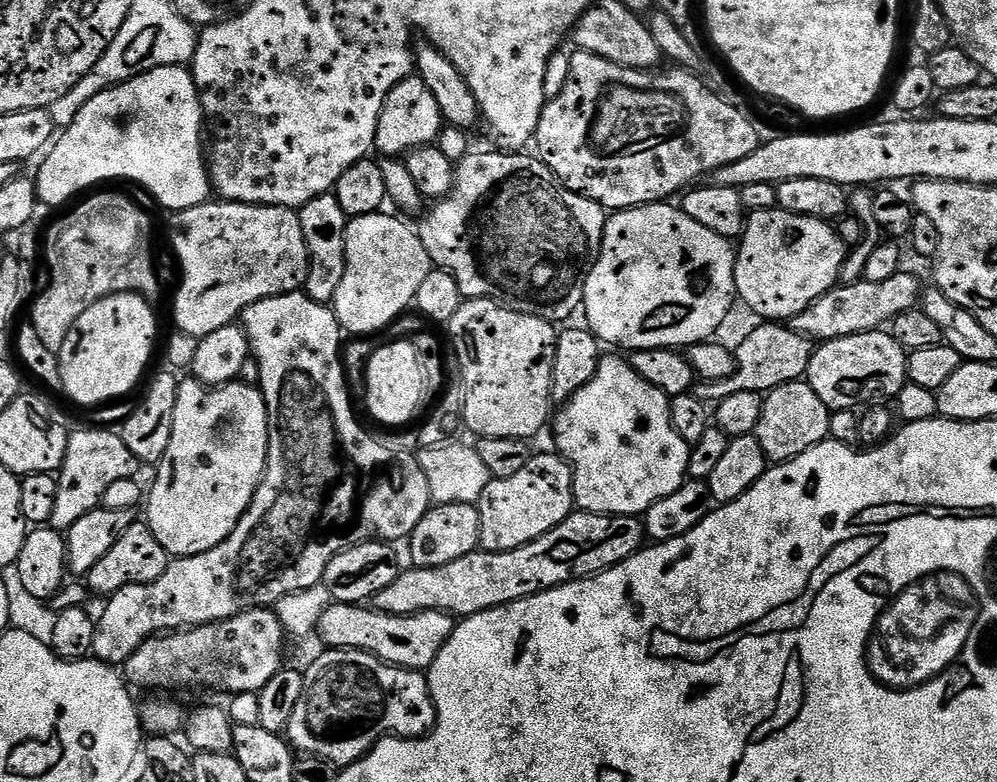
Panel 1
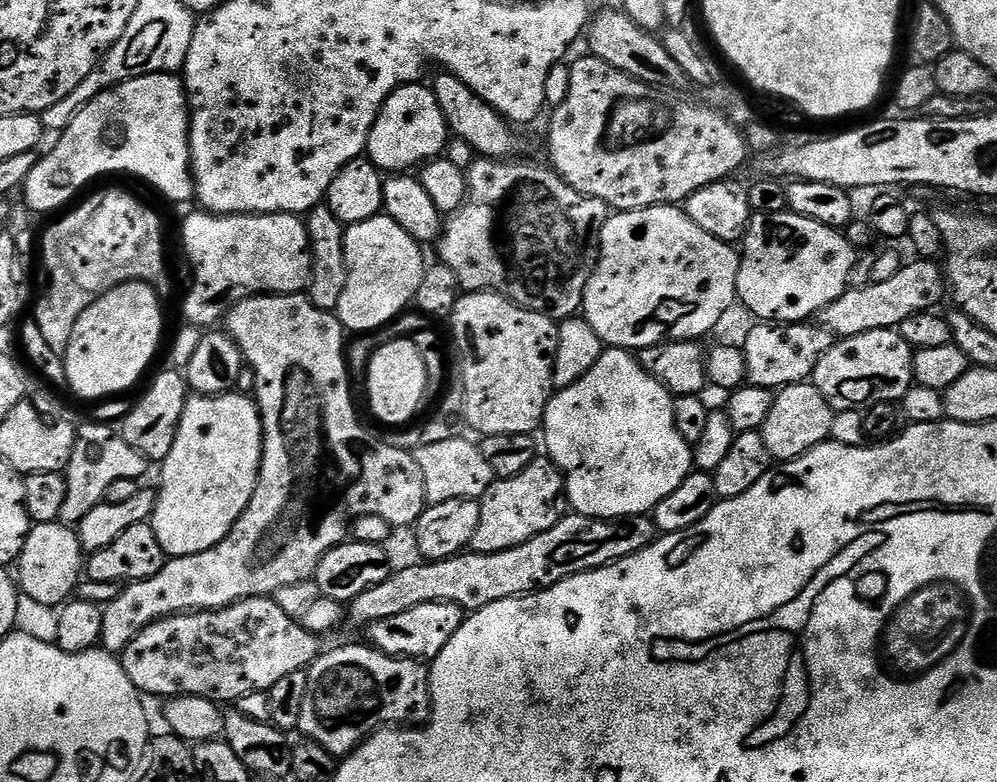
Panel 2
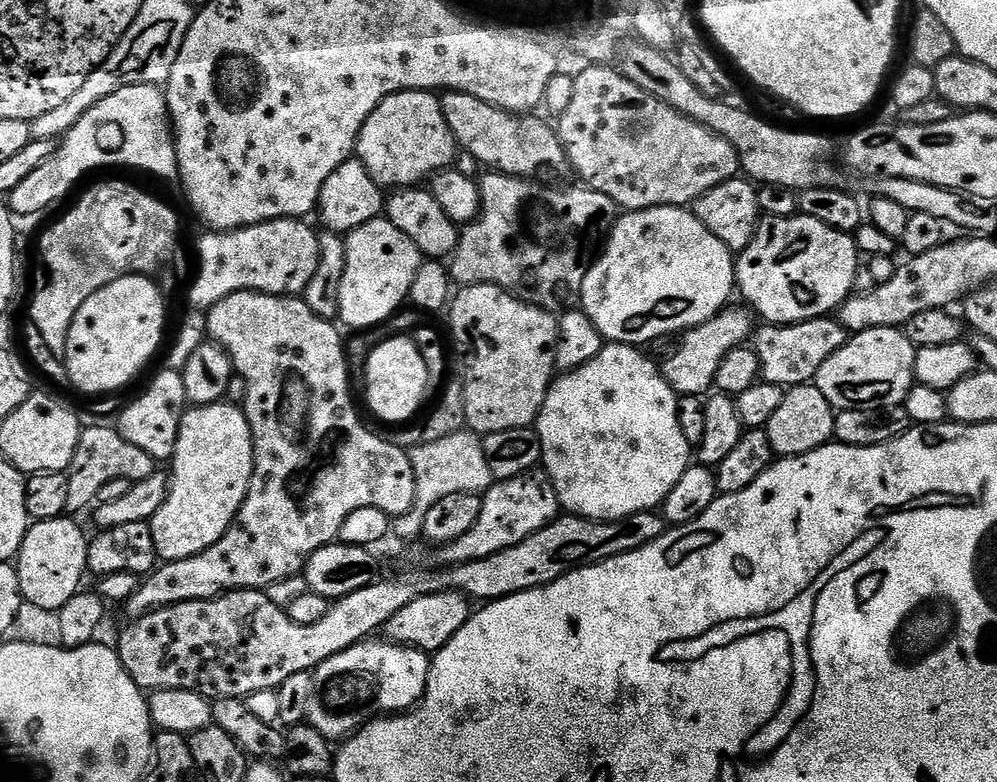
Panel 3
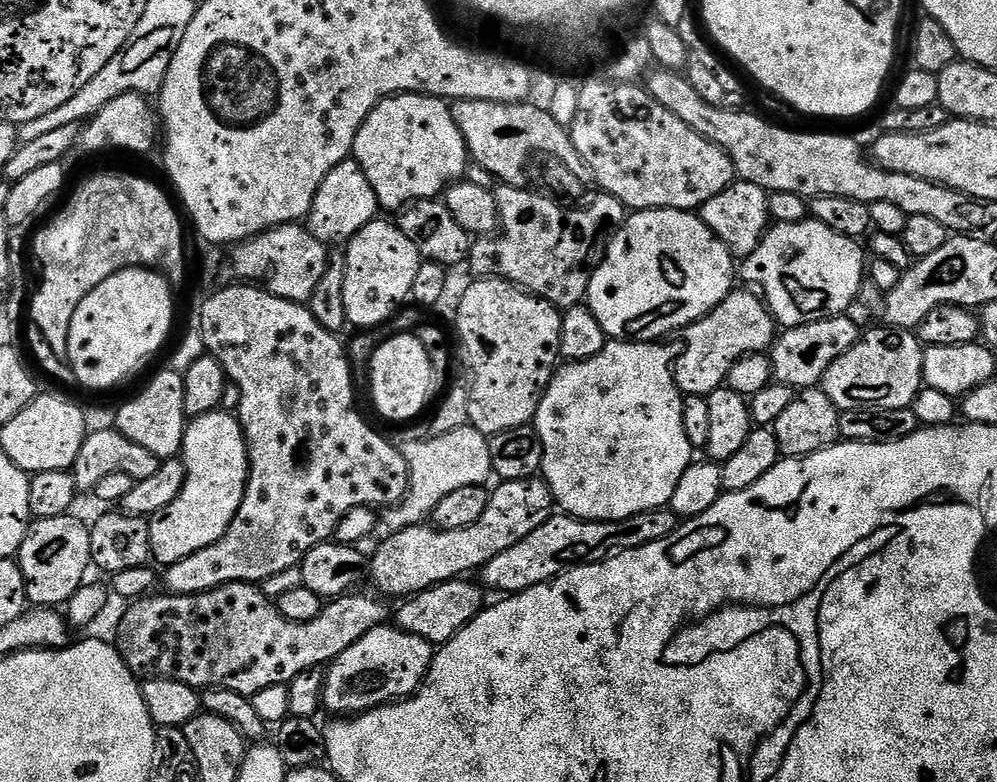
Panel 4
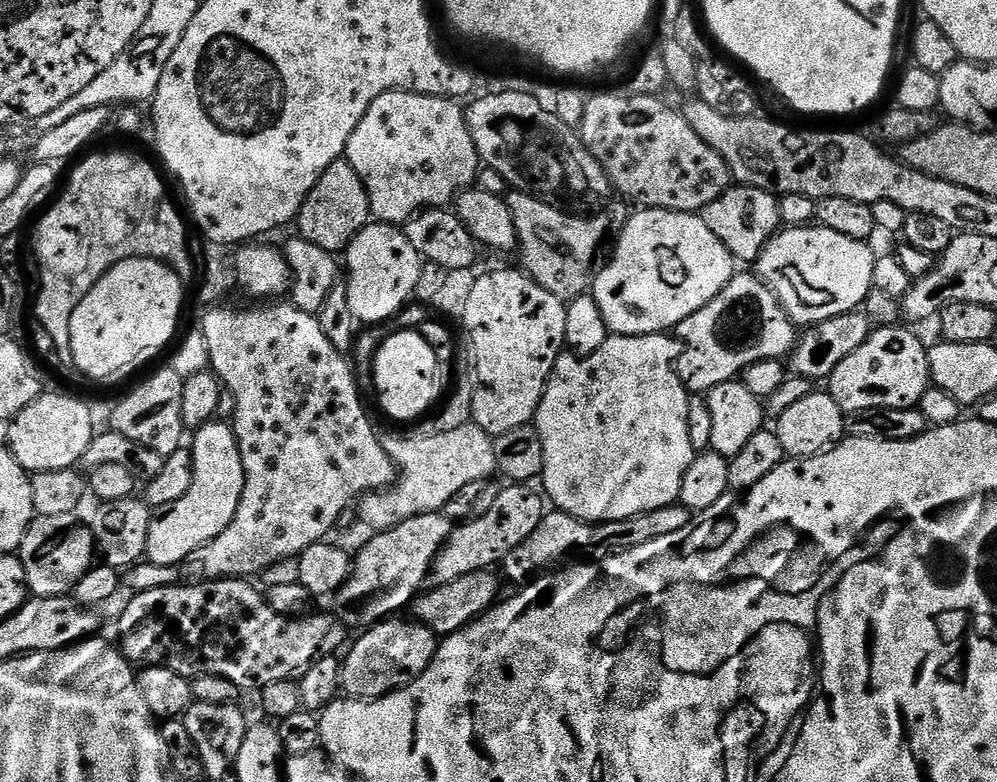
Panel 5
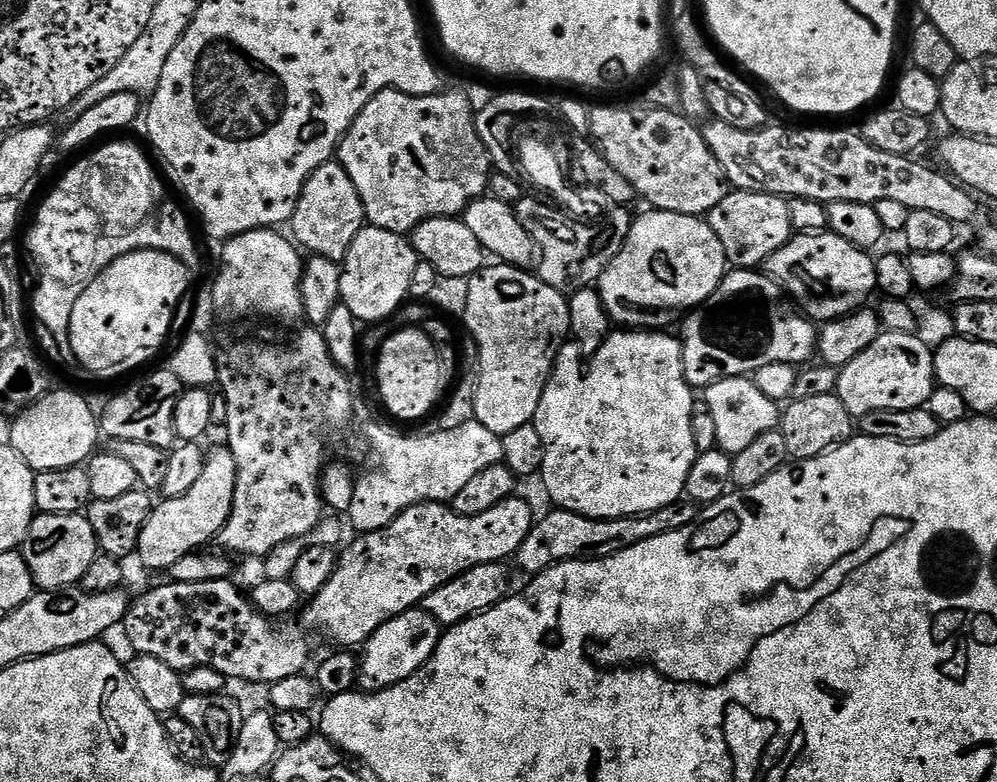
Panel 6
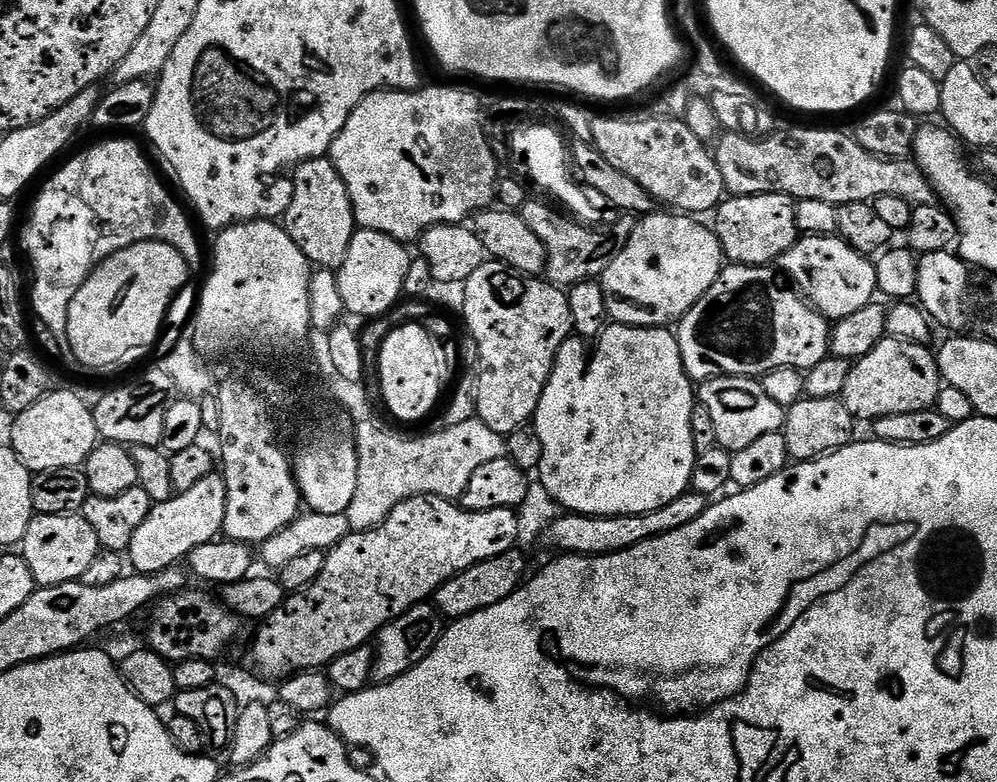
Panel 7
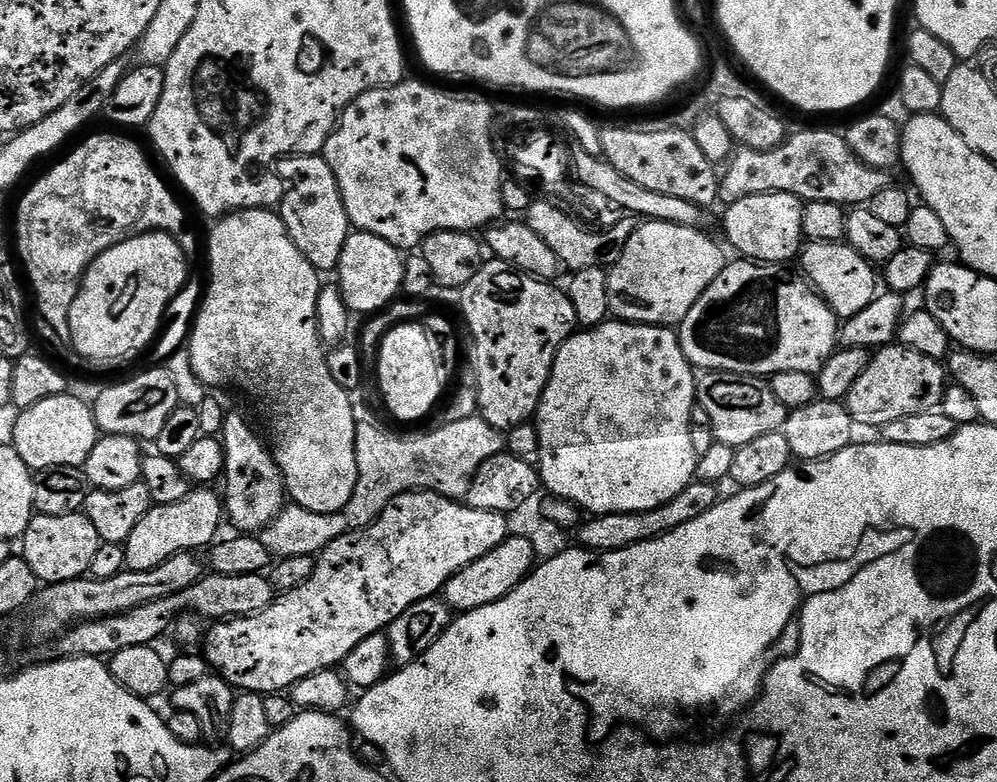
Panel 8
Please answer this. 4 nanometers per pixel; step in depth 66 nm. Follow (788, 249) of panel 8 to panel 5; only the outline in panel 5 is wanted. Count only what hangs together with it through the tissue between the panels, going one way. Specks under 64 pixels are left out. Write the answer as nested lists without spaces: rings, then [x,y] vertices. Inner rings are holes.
[[[747,186],[727,188],[718,198],[714,198],[714,202],[710,202],[710,206],[702,209],[702,215],[706,226],[710,226],[714,238],[718,238],[718,242],[722,242],[722,246],[730,250],[732,259],[736,262],[756,261],[765,246],[782,228],[779,199],[761,188]]]

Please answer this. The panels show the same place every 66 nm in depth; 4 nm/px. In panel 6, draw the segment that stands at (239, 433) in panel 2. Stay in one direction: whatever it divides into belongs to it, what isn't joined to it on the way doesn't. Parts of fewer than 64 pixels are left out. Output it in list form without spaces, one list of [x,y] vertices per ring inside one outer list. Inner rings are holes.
[[[227,446],[216,448],[205,459],[204,469],[197,484],[182,494],[182,498],[173,500],[161,499],[153,507],[148,516],[146,526],[142,526],[142,534],[138,538],[136,552],[140,560],[148,568],[163,573],[178,558],[186,558],[186,554],[203,549],[219,537],[224,524],[230,518],[230,510],[234,502],[234,456]]]

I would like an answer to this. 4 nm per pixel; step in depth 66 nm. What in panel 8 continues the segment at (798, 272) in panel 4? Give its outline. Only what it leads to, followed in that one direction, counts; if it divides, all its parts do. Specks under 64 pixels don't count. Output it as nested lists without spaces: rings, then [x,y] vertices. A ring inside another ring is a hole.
[[[846,242],[805,243],[798,257],[798,264],[804,267],[803,275],[808,284],[820,293],[820,297],[832,307],[832,312],[841,321],[854,318],[854,314],[866,310],[866,306],[870,306],[870,302],[878,295],[877,269]]]

